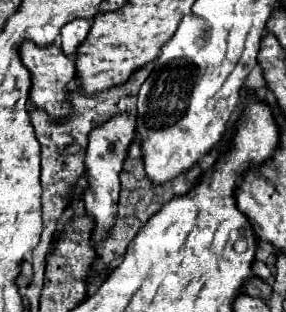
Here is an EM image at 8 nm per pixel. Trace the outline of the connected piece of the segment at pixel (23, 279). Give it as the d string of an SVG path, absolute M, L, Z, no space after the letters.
M24 261L21 264L21 272L19 276L17 277L16 284L20 288L26 287L30 284L32 278L33 278L32 265L29 262Z

